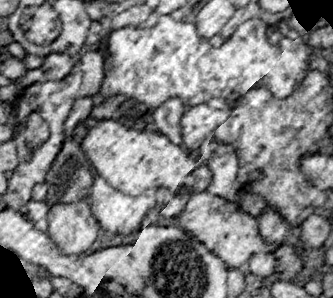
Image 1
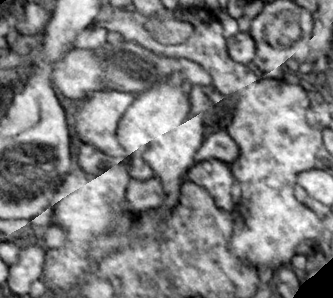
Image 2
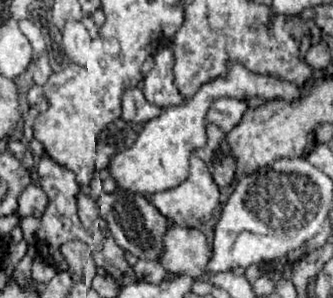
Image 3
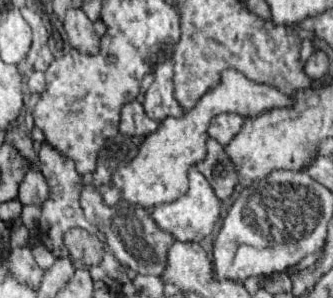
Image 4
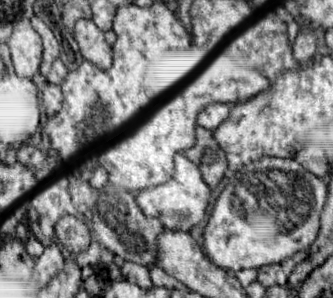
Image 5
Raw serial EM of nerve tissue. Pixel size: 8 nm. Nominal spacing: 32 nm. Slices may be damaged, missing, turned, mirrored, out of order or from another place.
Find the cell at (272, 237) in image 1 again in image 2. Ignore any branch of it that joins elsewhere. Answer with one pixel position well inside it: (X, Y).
(99, 247)

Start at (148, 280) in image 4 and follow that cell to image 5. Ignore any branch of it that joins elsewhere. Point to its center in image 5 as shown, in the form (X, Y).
(136, 273)

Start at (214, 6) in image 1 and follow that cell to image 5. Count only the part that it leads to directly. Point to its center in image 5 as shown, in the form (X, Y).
(89, 36)

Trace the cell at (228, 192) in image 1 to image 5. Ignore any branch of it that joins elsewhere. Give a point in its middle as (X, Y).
(216, 114)

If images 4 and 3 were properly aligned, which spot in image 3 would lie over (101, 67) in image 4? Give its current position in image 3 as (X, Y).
(102, 54)

